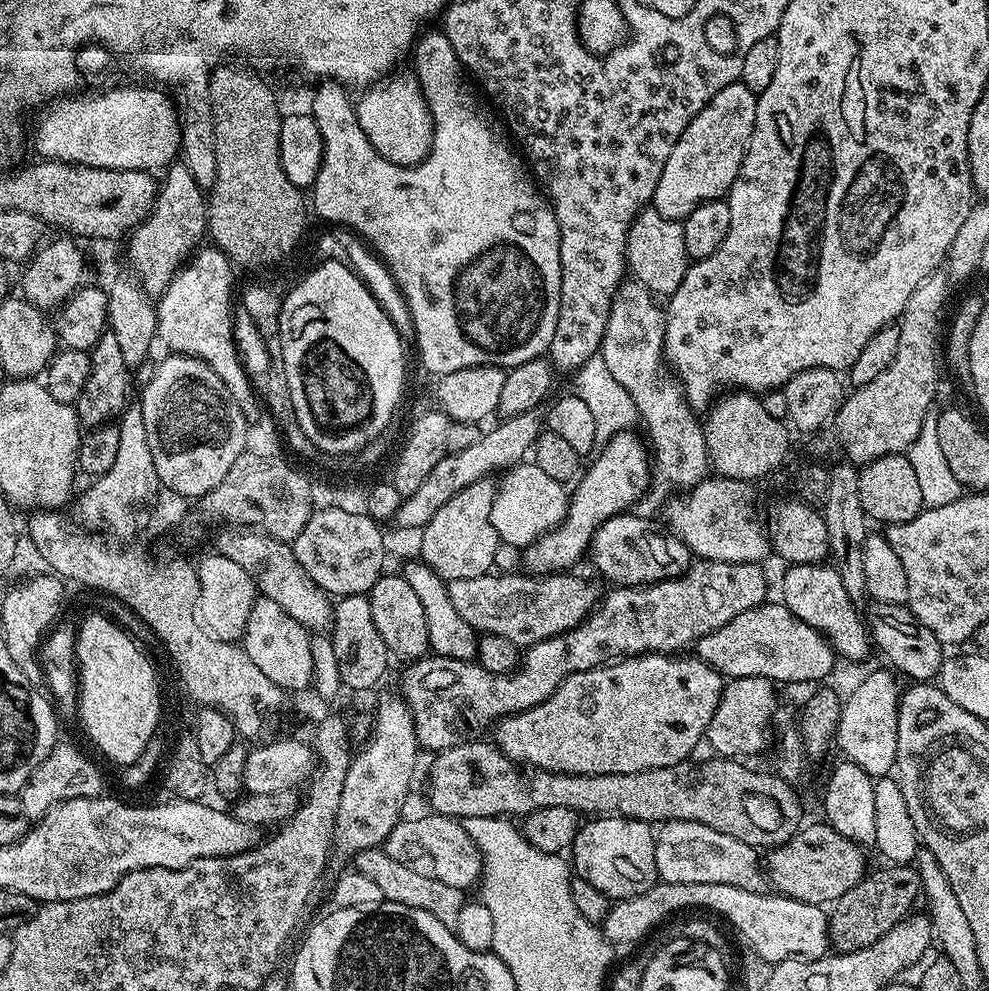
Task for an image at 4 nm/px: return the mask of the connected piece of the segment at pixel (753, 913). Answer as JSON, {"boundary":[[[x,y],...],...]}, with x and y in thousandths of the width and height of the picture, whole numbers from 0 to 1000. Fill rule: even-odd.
{"boundary":[[[665,890],[653,902],[642,904],[636,908],[624,908],[616,915],[615,924],[611,927],[609,939],[611,948],[620,954],[639,953],[642,949],[647,949],[651,943],[658,941],[664,934],[672,931],[676,927],[678,920],[694,918],[700,912],[716,912],[718,918],[725,924],[733,924],[742,935],[748,939],[749,950],[766,958],[767,962],[778,967],[782,971],[797,961],[813,960],[828,967],[838,960],[837,924],[834,917],[828,912],[816,912],[807,910],[798,904],[780,902],[776,904],[772,898],[761,898],[758,896],[747,896],[746,894],[734,894],[733,892],[673,892]]]}

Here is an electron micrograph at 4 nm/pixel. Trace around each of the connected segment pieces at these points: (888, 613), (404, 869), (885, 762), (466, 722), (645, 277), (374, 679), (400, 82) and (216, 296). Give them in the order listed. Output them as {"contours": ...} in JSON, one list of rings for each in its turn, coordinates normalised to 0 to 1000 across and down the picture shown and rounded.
{"contours":[[[[887,609],[881,610],[882,615],[876,618],[876,629],[882,644],[882,649],[903,670],[901,673],[907,679],[911,678],[922,688],[942,688],[950,678],[950,669],[954,666],[956,655],[950,646],[936,636],[928,628],[921,614],[912,609]]],[[[384,854],[362,861],[358,865],[358,876],[386,898],[389,908],[419,918],[431,918],[431,922],[439,922],[439,926],[452,936],[460,937],[463,922],[467,922],[467,914],[471,910],[470,897],[451,894],[451,890],[443,890],[443,886],[431,886],[424,876],[394,866],[394,862],[390,862]]],[[[894,678],[890,686],[874,686],[852,707],[844,754],[849,754],[852,766],[861,767],[883,785],[894,785],[906,774],[908,757],[908,716],[911,691],[902,687],[903,679]]],[[[708,565],[701,568],[692,580],[683,581],[680,585],[670,585],[650,593],[620,592],[619,598],[616,601],[614,598],[584,632],[560,644],[533,651],[528,658],[528,672],[523,673],[520,678],[496,678],[484,668],[460,666],[440,660],[414,669],[410,673],[413,675],[410,676],[408,683],[404,686],[402,698],[417,721],[424,754],[429,757],[434,755],[434,760],[440,761],[488,744],[488,739],[493,734],[494,738],[498,732],[511,727],[513,723],[531,718],[552,708],[552,704],[556,704],[556,700],[560,700],[560,696],[564,696],[564,692],[568,692],[568,688],[572,688],[576,680],[610,674],[613,670],[633,666],[636,662],[684,660],[695,655],[692,654],[695,650],[696,653],[703,651],[704,647],[714,640],[734,632],[738,624],[746,624],[750,616],[765,614],[778,604],[777,585],[772,582],[770,574],[768,569]]],[[[653,209],[641,220],[633,240],[633,270],[641,277],[642,286],[654,291],[663,301],[674,301],[690,289],[690,281],[698,265],[694,256],[694,243],[690,240],[690,225],[669,220],[661,209]]],[[[371,600],[346,601],[339,606],[334,641],[338,664],[342,664],[344,688],[349,695],[357,694],[360,698],[368,698],[387,684],[392,666],[394,667],[394,659],[390,648],[386,648],[386,640],[382,640],[382,632],[378,632]]],[[[413,73],[399,74],[373,86],[361,98],[358,112],[371,141],[388,161],[408,169],[420,169],[433,157],[437,149],[437,119],[428,86]]],[[[203,249],[194,255],[169,293],[160,301],[157,308],[160,343],[170,350],[171,356],[195,359],[213,369],[216,377],[220,377],[226,387],[230,403],[239,408],[245,419],[255,426],[259,419],[264,419],[265,412],[247,375],[247,366],[243,364],[243,357],[239,354],[239,346],[235,340],[237,270],[221,250],[209,249]]]]}

